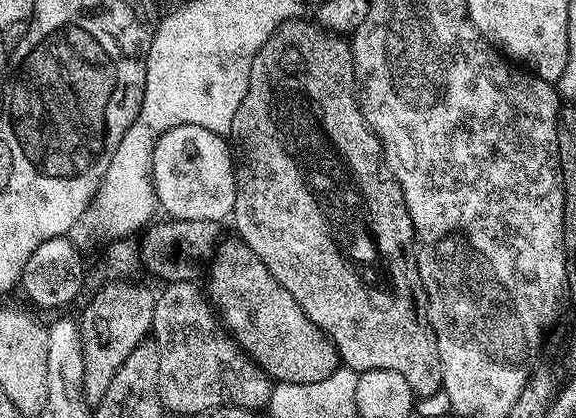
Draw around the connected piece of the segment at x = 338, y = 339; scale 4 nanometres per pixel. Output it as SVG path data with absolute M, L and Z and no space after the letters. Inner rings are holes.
M305 18L295 20L287 20L284 24L280 24L273 31L271 38L267 38L267 42L259 50L259 54L255 54L255 58L251 62L251 74L249 75L249 85L247 86L247 94L243 98L243 102L239 102L239 110L235 110L235 118L231 122L231 130L228 134L228 139L232 144L232 155L235 157L236 181L237 181L237 197L231 215L231 223L237 227L236 235L243 242L247 242L247 246L251 246L251 250L255 250L255 254L259 254L259 258L265 265L269 267L269 272L277 281L288 290L291 298L295 298L295 302L299 302L299 306L303 310L303 314L307 314L307 318L311 318L311 322L315 322L315 326L319 326L319 330L323 330L328 336L329 341L337 348L337 354L340 363L347 368L353 368L359 374L367 370L375 370L382 368L383 370L395 370L395 374L403 374L403 378L407 378L407 382L413 388L414 393L418 397L433 396L442 391L441 383L441 359L439 358L439 346L435 342L435 334L433 327L429 324L429 311L427 310L427 294L423 290L423 282L419 278L419 270L417 269L417 254L415 251L415 241L413 239L413 223L411 222L411 214L407 210L407 202L403 198L403 190L397 185L397 181L387 175L386 169L383 167L383 153L381 150L381 139L369 128L369 123L365 121L365 115L361 113L359 103L359 84L353 75L353 50L350 41L344 35L332 34L324 30L320 24L310 22L308 24Z

